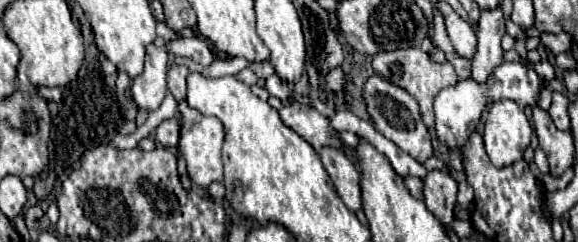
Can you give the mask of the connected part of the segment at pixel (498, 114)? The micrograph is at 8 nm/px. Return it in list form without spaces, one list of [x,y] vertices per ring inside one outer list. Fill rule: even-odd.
[[[511,99],[497,101],[485,115],[483,141],[485,151],[495,167],[505,167],[523,157],[533,129],[523,109]]]

